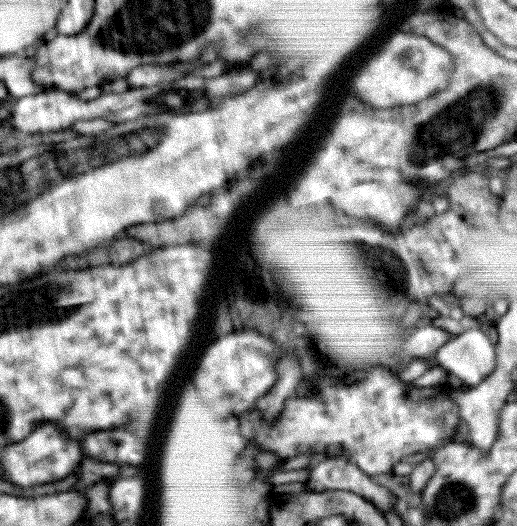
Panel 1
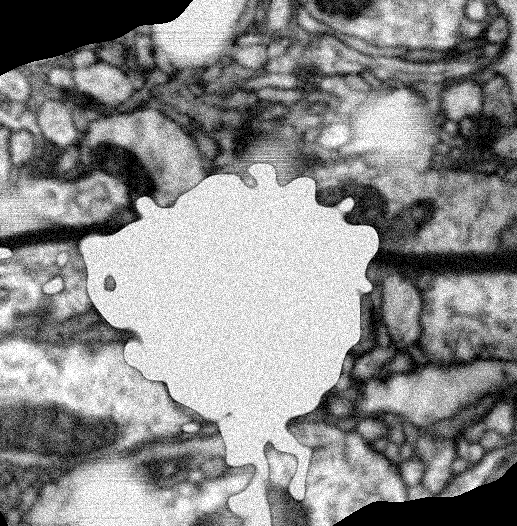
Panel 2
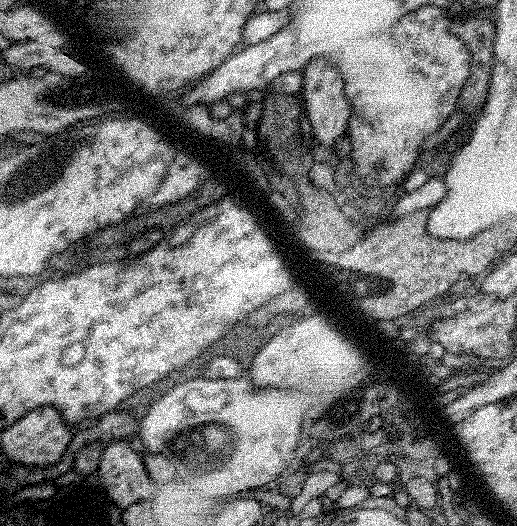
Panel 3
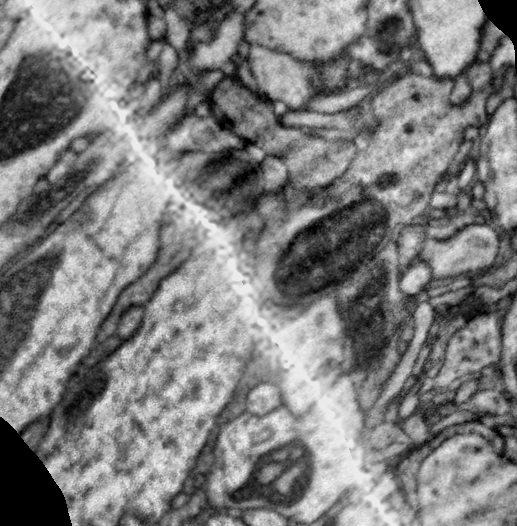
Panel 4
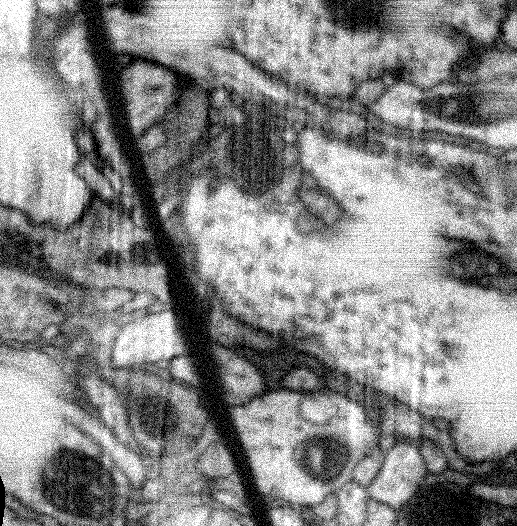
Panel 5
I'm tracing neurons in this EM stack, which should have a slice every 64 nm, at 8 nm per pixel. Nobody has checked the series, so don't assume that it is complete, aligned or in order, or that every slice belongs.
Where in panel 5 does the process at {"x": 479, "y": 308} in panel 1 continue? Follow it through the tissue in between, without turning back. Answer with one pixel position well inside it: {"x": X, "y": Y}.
{"x": 109, "y": 301}

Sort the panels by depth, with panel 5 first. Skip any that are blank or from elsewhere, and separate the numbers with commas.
5, 3, 2, 4, 1

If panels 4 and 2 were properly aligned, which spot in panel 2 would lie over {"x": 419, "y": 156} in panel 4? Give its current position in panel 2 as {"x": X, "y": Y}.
{"x": 452, "y": 202}

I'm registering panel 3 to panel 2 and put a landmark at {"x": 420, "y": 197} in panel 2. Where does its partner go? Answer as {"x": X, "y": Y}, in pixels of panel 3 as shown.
{"x": 374, "y": 298}

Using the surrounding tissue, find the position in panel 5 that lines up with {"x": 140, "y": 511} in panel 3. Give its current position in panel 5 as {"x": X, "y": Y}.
{"x": 382, "y": 516}

